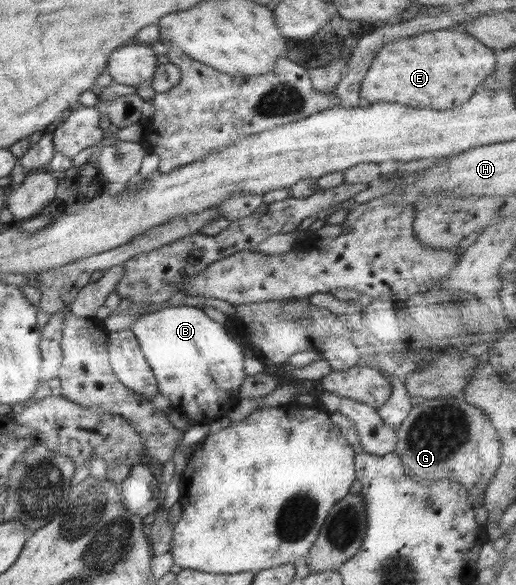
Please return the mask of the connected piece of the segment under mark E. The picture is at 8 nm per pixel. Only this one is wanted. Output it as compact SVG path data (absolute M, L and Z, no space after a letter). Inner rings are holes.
M448 28L446 31L434 31L434 33L422 33L418 37L406 37L394 43L384 45L378 51L378 57L374 57L360 89L360 97L368 99L370 103L378 101L392 101L392 103L402 103L410 107L432 107L432 109L448 109L454 105L466 103L476 87L494 71L496 55L482 45L478 39L470 37L468 33L452 31Z

